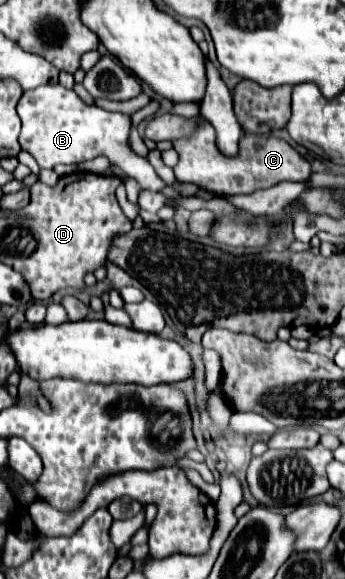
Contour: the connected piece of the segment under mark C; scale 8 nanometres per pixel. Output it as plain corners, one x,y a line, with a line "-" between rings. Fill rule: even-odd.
202,121
192,135
172,141
178,151
178,163
174,175
182,183
194,183
206,191
222,195
254,193
256,189
268,189
280,181
306,181
310,177
310,163
284,139
272,135
244,135
240,139
240,155
224,157
216,149
216,133
208,121

